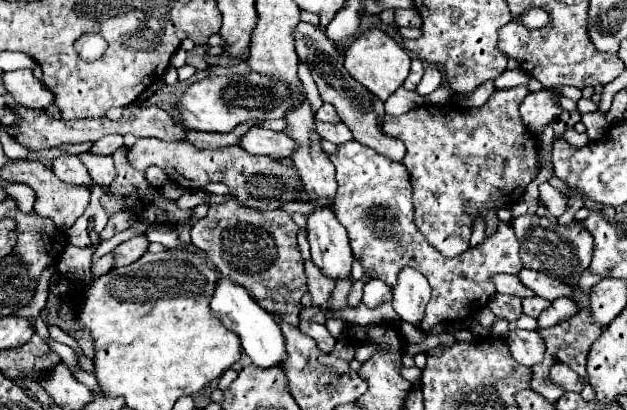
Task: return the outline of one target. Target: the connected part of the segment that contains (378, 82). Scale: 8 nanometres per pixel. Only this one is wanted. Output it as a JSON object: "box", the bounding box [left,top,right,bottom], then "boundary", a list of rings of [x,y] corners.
{"box":[344,29,410,101],"boundary":[[[370,29],[370,31],[362,33],[360,37],[356,37],[356,41],[348,47],[348,51],[344,53],[344,67],[370,93],[374,93],[378,99],[386,101],[408,77],[410,55],[388,33],[384,33],[380,29]]]}

